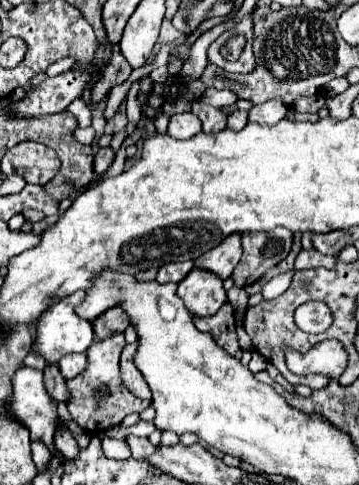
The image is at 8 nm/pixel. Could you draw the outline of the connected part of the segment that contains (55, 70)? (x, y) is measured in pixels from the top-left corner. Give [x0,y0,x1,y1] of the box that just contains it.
[46,56,75,77]

